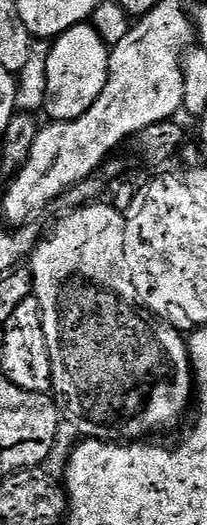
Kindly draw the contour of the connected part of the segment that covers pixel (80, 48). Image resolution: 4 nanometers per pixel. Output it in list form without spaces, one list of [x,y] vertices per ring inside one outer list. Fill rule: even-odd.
[[[89,23],[77,24],[53,41],[46,64],[46,92],[42,109],[49,121],[72,121],[91,108],[106,84],[109,51],[105,39]]]

